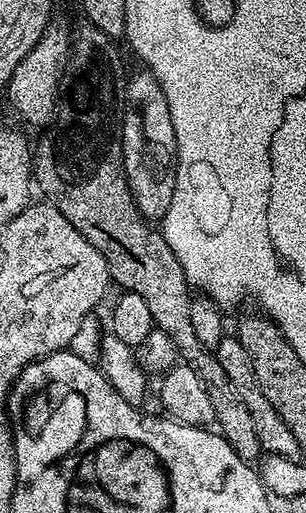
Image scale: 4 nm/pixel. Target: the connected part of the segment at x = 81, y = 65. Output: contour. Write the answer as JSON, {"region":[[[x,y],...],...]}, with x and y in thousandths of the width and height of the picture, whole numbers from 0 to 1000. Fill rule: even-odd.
{"region":[[[275,51],[248,64],[245,60],[232,70],[232,92],[219,103],[219,115],[206,127],[206,138],[199,144],[199,164],[206,166],[206,195],[225,201],[225,211],[190,209],[180,224],[170,228],[167,240],[157,244],[147,267],[134,275],[118,275],[114,302],[105,306],[108,333],[114,337],[114,359],[134,365],[134,374],[157,396],[180,402],[180,409],[193,409],[193,417],[206,417],[206,425],[219,425],[219,433],[232,433],[232,441],[245,441],[245,448],[258,448],[258,456],[271,456],[271,464],[284,464],[284,472],[297,472],[297,480],[310,480],[310,487],[324,487],[324,495],[337,495],[337,503],[350,511],[350,526],[356,528],[356,544],[373,556],[386,554],[386,563],[438,569],[454,573],[454,581],[467,581],[467,589],[480,589],[480,604],[493,604],[493,620],[503,634],[520,643],[533,643],[559,659],[559,667],[572,667],[588,700],[614,706],[624,713],[624,721],[637,721],[637,729],[650,729],[650,745],[663,745],[663,752],[676,760],[676,768],[690,768],[690,799],[696,801],[696,815],[706,832],[716,836],[719,848],[735,852],[735,860],[745,862],[755,871],[781,885],[781,893],[827,901],[837,899],[840,887],[856,887],[859,875],[846,862],[846,846],[833,846],[833,823],[820,823],[820,803],[807,799],[807,791],[788,780],[788,766],[778,764],[775,754],[742,737],[742,729],[729,721],[729,713],[703,698],[683,698],[683,702],[644,702],[663,690],[663,676],[650,667],[650,659],[631,649],[624,628],[624,600],[634,589],[634,579],[618,577],[624,571],[624,556],[618,544],[605,538],[598,519],[585,511],[585,503],[572,503],[572,495],[559,487],[559,480],[539,468],[536,458],[523,450],[497,452],[490,431],[477,429],[464,421],[461,411],[448,407],[448,396],[441,386],[428,378],[422,368],[422,357],[408,345],[408,333],[402,331],[402,285],[395,283],[395,232],[408,226],[408,197],[402,193],[402,173],[415,162],[415,138],[395,127],[395,101],[382,96],[386,80],[366,70],[337,66],[337,58],[301,51]]]}

